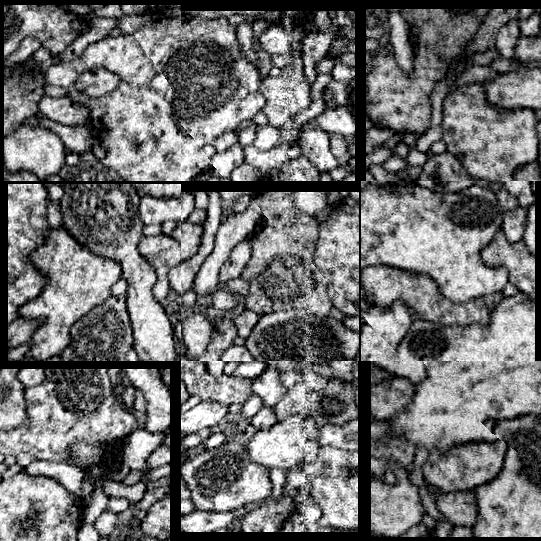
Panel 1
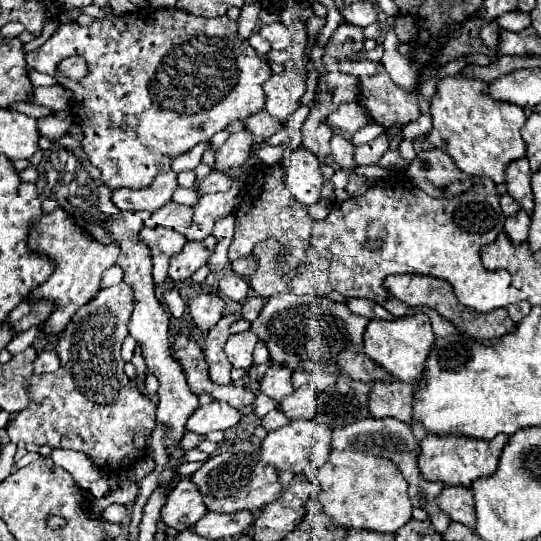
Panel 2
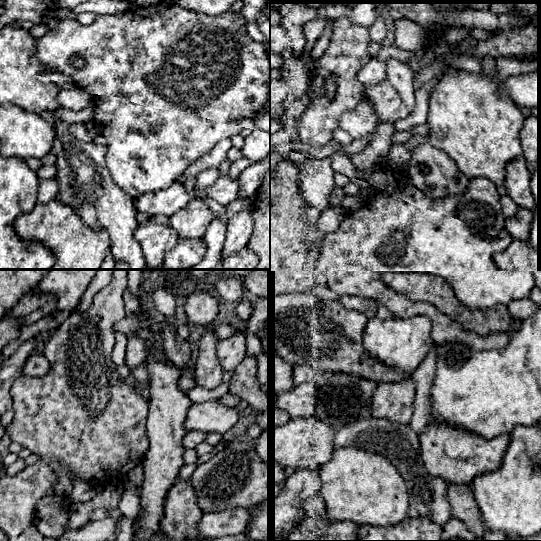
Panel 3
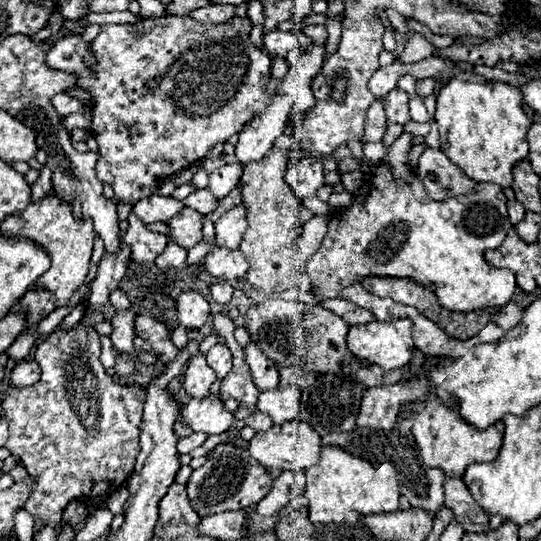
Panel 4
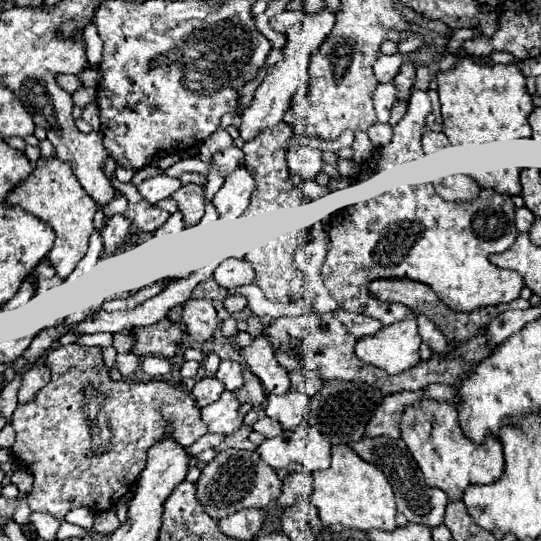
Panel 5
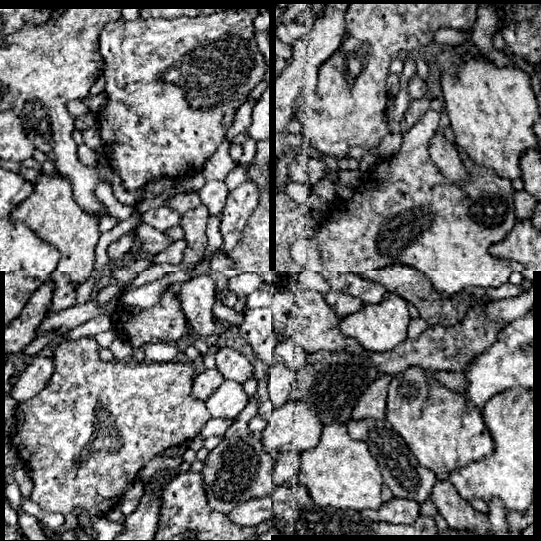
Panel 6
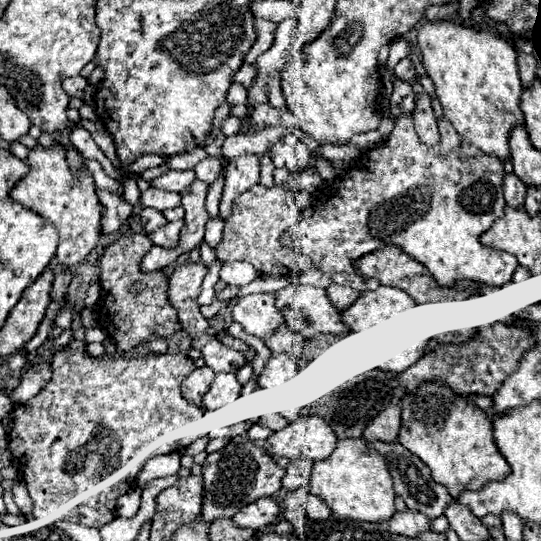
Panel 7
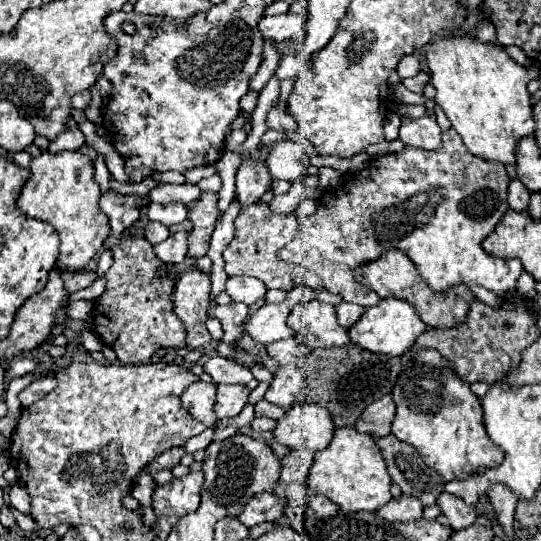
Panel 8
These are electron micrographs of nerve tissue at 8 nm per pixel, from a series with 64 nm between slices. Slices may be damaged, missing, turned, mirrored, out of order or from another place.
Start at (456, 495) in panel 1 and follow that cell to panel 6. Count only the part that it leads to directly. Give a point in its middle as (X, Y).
(460, 515)

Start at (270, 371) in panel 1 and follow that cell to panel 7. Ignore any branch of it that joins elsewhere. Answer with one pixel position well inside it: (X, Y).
(258, 313)

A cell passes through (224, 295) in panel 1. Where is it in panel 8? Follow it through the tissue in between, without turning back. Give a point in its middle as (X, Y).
(251, 292)

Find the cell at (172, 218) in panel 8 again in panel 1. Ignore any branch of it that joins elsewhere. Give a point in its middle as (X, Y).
(152, 212)

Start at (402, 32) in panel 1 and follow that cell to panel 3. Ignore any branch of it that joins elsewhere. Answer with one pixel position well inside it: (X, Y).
(400, 76)

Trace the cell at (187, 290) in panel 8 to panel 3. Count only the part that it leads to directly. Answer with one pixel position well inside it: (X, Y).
(201, 308)

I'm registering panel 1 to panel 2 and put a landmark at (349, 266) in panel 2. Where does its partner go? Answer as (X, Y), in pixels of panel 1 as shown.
(327, 266)

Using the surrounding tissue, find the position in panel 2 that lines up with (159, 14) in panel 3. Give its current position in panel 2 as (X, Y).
(157, 18)

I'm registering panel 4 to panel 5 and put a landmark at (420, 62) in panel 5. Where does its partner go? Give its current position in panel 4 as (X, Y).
(417, 76)

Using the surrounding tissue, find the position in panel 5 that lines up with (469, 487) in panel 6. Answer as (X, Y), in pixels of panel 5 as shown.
(481, 510)

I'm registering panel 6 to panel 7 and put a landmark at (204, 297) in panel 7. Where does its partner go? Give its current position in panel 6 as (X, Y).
(214, 308)

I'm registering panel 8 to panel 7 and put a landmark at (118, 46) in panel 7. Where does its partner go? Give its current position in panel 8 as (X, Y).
(126, 63)

